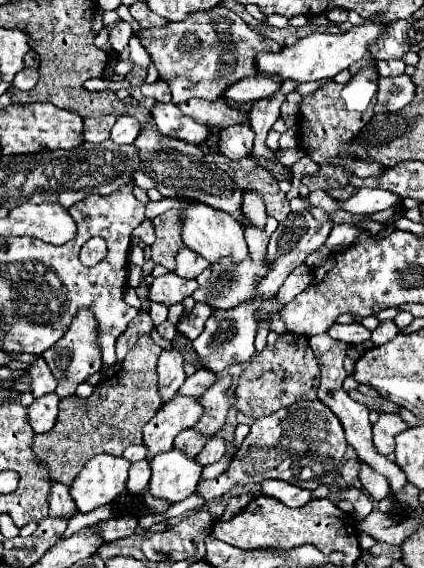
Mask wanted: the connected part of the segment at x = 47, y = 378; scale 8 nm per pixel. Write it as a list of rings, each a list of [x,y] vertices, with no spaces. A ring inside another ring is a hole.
[[[36,356],[30,364],[30,368],[20,376],[30,380],[30,394],[34,398],[40,398],[44,394],[50,394],[56,390],[56,378],[52,376],[46,360],[42,356]]]

